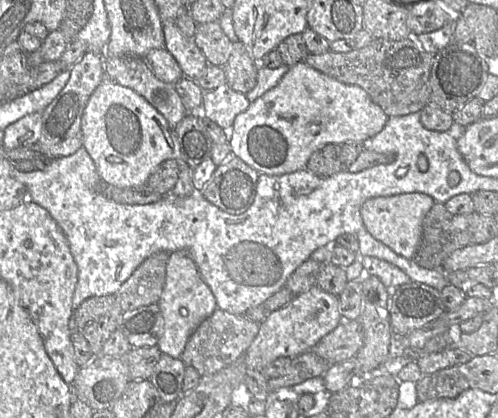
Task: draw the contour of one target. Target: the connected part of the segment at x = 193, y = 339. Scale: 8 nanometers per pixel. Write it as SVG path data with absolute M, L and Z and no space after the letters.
M217 307L190 336L180 359L186 366L194 367L201 376L215 374L245 353L258 334L259 324L243 315L231 314Z

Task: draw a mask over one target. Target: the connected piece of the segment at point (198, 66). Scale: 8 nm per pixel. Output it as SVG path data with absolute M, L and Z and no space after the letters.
M162 22L164 32L164 48L179 64L183 75L190 79L202 76L208 61L197 47L194 39L186 37L175 22Z

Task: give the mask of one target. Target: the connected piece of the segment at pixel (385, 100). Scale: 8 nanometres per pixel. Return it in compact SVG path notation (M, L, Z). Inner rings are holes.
M411 33L402 40L374 38L367 46L346 53L310 53L304 62L342 83L360 86L388 117L403 116L420 112L430 99L429 76L434 54L422 47L417 36Z

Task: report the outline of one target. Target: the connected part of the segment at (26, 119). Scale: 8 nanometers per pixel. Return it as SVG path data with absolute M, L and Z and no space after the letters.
M41 113L26 115L10 124L1 133L1 146L5 150L37 144L42 127Z

